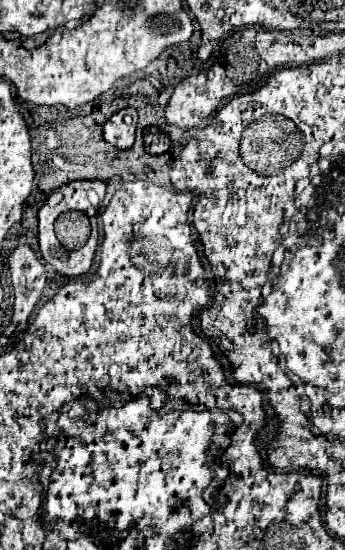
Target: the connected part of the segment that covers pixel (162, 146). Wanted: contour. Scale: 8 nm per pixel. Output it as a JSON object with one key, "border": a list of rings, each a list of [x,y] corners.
{"border":[[[158,127],[144,129],[144,147],[150,155],[162,155],[170,149],[170,137],[162,133]]]}

